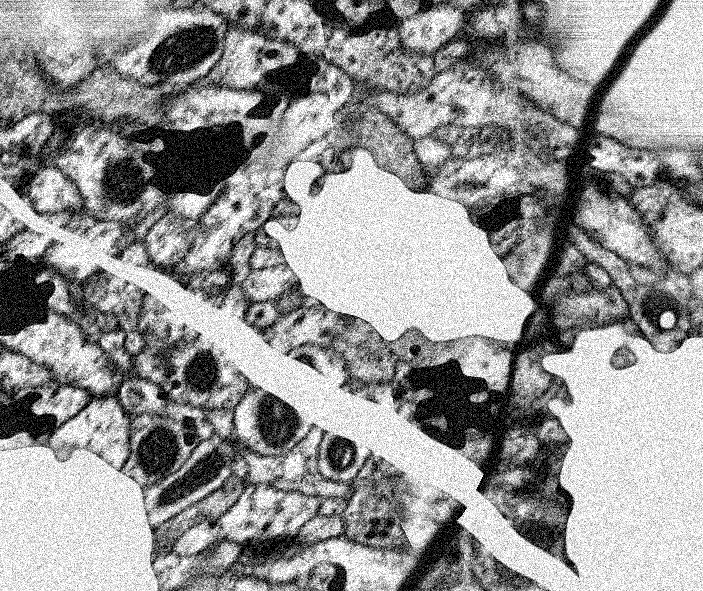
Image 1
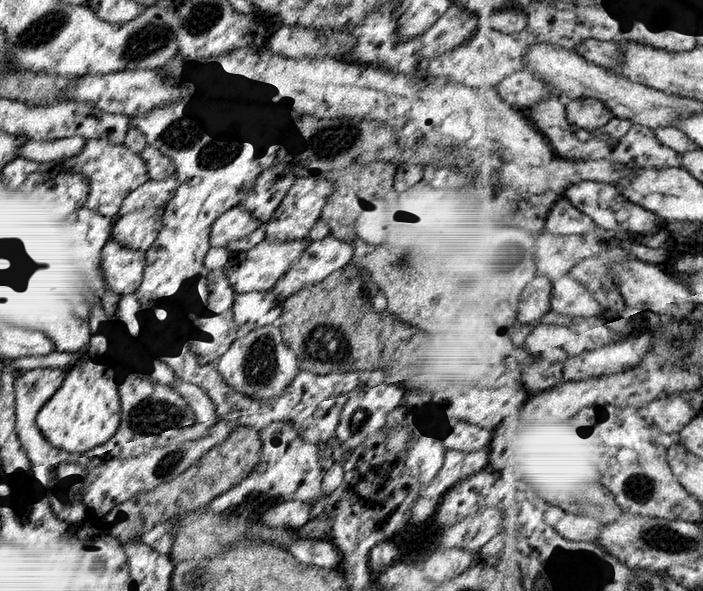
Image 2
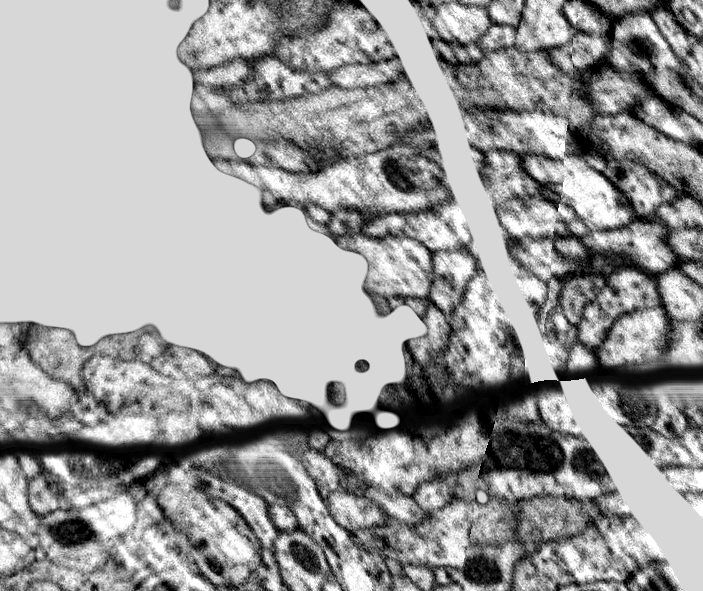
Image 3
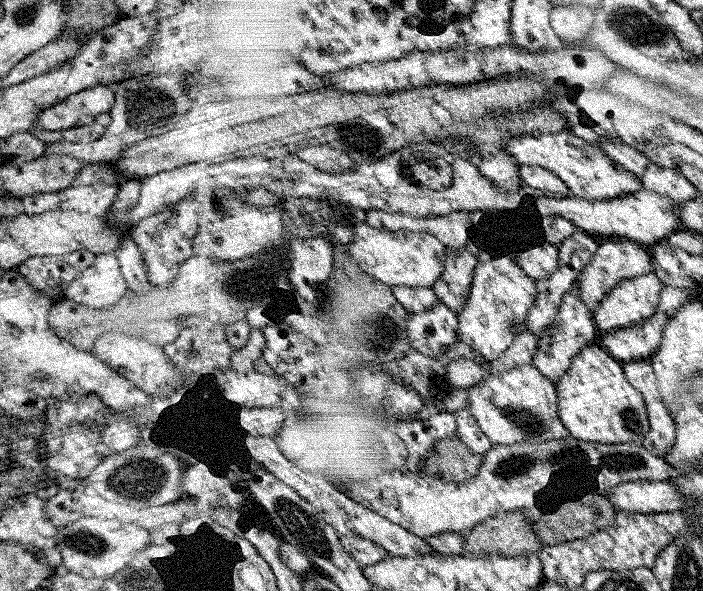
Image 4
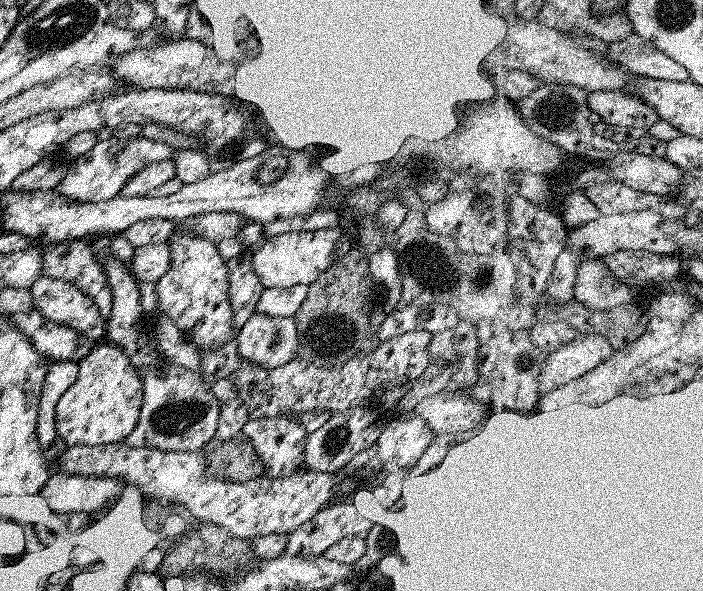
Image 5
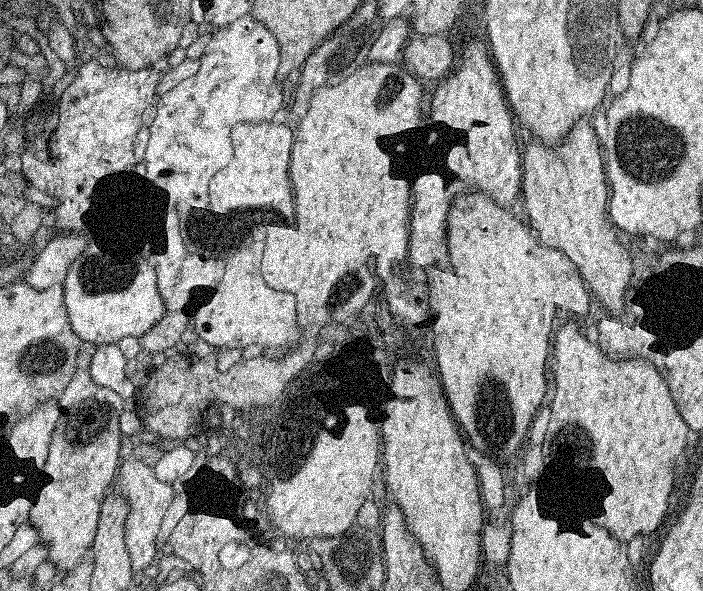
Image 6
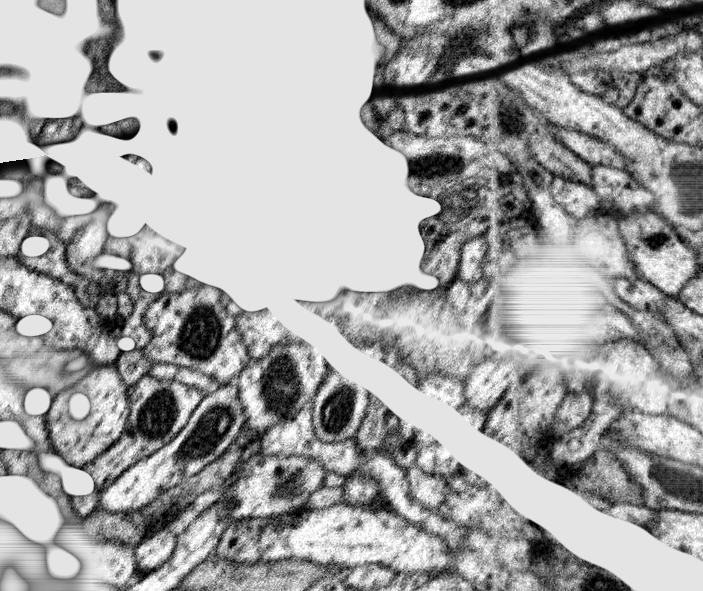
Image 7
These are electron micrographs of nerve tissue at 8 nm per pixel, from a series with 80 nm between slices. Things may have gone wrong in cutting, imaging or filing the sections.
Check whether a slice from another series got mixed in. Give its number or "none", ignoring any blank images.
6

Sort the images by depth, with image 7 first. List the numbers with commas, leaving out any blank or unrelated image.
7, 1, 2, 5, 4, 3

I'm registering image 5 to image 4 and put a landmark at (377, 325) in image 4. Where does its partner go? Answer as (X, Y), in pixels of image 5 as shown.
(325, 325)

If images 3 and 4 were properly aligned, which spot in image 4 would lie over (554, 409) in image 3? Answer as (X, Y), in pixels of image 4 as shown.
(573, 419)

